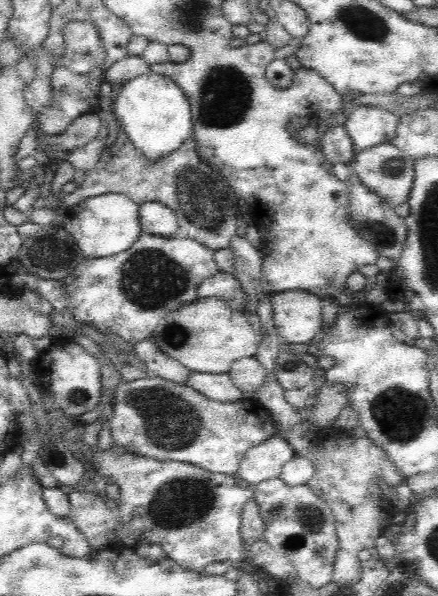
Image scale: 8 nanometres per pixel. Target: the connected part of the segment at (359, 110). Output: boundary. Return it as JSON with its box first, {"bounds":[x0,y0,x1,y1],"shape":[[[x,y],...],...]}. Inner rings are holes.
{"bounds":[344,106,400,151],"shape":[[[358,106],[348,114],[344,125],[357,151],[389,143],[395,137],[400,117],[373,106]]]}

